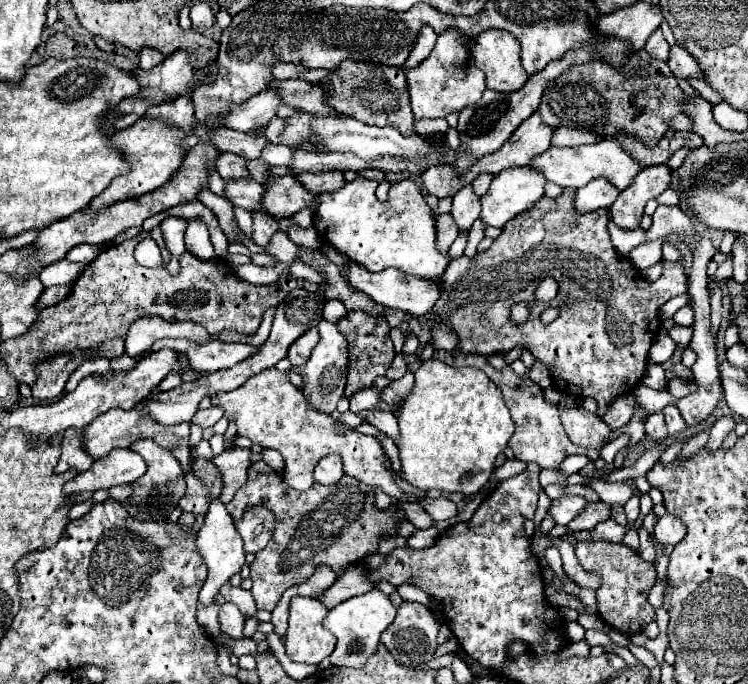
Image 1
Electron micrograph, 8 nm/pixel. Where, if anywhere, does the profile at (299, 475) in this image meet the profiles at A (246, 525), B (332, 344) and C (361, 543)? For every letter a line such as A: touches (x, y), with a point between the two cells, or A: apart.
A: apart
B: touches (311, 405)
C: touches (294, 488)

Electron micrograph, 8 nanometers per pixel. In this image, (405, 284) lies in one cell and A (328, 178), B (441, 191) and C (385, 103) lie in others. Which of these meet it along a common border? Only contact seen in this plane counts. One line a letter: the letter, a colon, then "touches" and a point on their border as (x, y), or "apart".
A: apart
B: apart
C: apart

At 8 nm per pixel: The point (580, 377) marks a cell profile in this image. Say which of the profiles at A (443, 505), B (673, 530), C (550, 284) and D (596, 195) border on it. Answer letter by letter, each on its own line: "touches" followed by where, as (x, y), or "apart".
A: apart
B: apart
C: touches (537, 286)
D: touches (585, 211)

